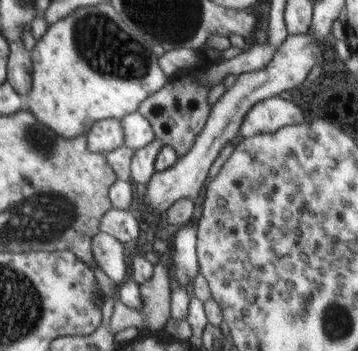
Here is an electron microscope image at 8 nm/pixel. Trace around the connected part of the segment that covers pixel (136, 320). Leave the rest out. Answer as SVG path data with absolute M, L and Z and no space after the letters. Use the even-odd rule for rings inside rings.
M163 260L154 266L154 273L143 284L135 287L140 292L141 306L129 308L116 300L111 332L121 332L131 326L149 334L162 334L170 316L170 282Z

